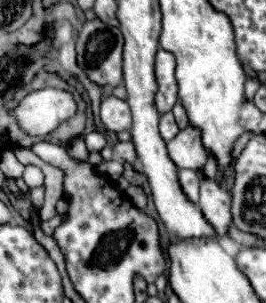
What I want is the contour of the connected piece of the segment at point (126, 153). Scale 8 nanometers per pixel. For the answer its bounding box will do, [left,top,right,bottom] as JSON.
[112,142,136,162]

